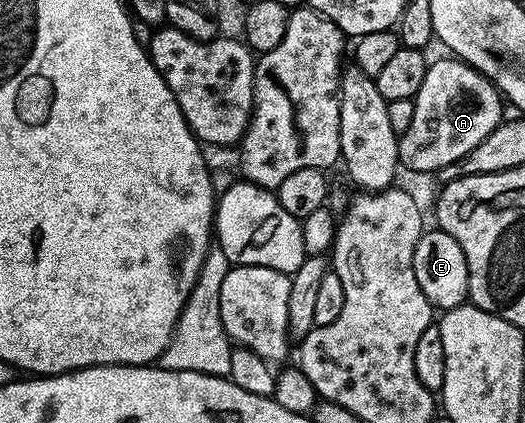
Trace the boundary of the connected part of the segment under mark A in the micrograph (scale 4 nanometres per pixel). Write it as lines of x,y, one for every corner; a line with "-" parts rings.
433,59
415,102
414,122
398,138
401,167
434,174
464,157
503,121
504,100
487,77
462,60

